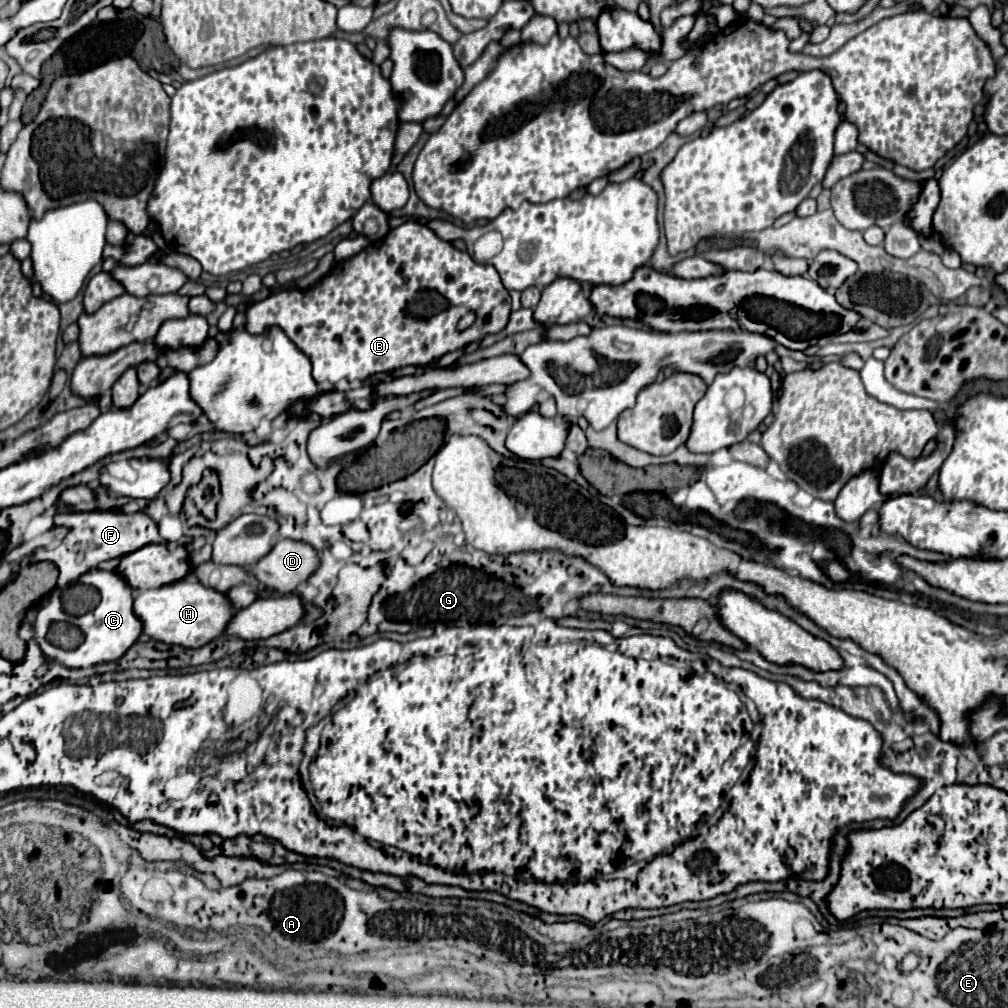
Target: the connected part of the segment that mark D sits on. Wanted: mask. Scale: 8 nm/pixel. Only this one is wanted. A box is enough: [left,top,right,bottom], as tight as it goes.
[250,539,320,593]

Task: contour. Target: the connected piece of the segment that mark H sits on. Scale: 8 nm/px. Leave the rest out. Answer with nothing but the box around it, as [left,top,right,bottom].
[134,577,232,649]

